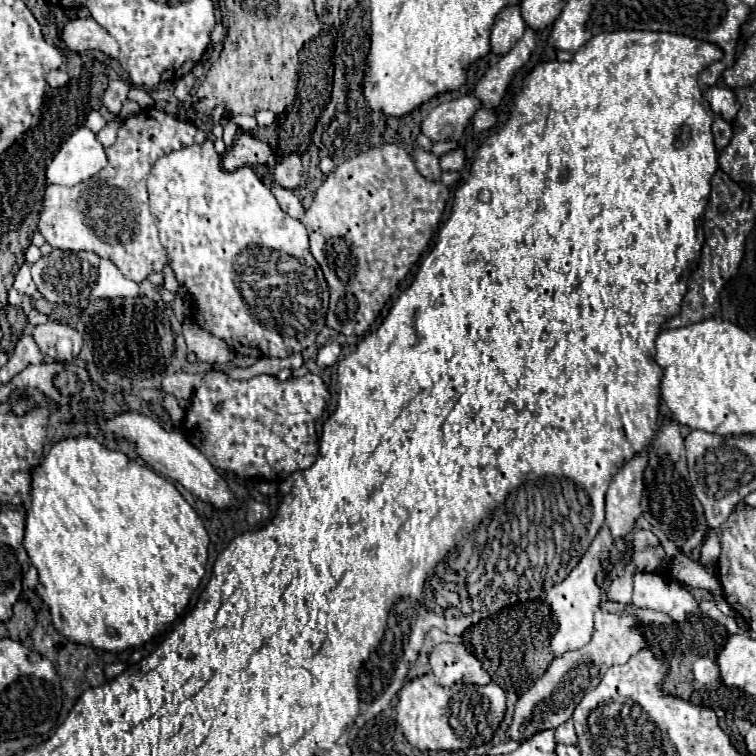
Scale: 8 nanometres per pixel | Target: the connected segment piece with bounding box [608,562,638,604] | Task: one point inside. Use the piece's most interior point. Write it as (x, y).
(620, 590)

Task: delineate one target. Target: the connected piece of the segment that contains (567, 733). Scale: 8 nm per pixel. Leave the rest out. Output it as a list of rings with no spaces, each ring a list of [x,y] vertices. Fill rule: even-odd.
[[[570,720],[558,728],[556,740],[562,744],[576,744],[576,732],[574,732],[574,724]]]

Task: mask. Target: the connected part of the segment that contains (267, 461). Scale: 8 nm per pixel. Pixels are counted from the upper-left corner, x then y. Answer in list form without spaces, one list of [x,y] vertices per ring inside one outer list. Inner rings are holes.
[[[210,370],[204,374],[202,386],[192,396],[182,430],[214,468],[236,472],[244,478],[280,482],[290,476],[290,472],[306,470],[314,464],[318,456],[318,436],[314,422],[318,420],[318,416],[322,416],[328,398],[328,388],[316,374],[306,374],[302,378],[290,378],[286,382],[280,382],[274,376],[266,374],[254,376],[250,380],[232,380],[224,372]]]

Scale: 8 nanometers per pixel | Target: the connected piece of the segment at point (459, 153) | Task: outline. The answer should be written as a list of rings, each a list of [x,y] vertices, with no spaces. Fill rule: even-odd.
[[[458,148],[458,150],[452,150],[452,152],[448,152],[440,158],[440,168],[444,172],[460,172],[464,168],[464,162],[466,162],[464,160],[464,150]]]

